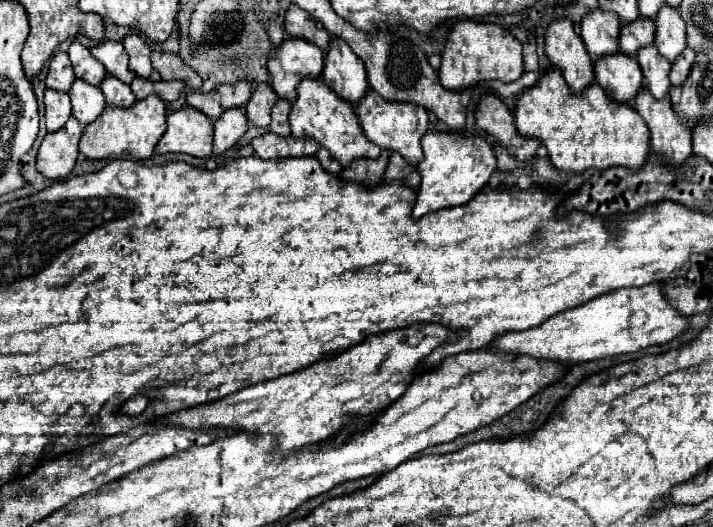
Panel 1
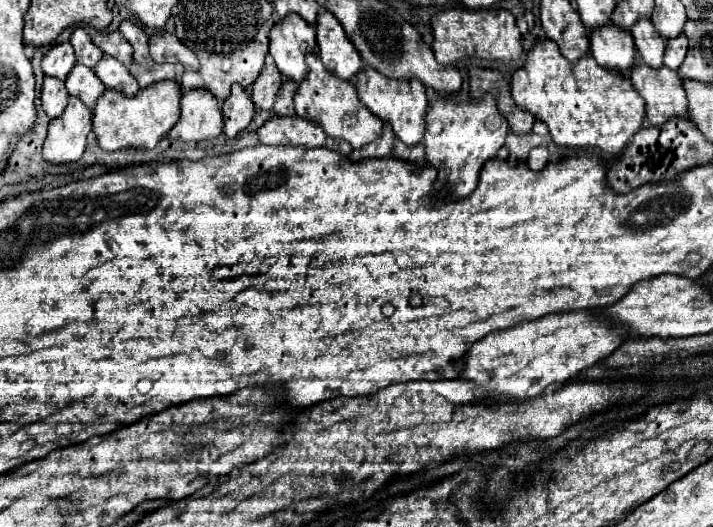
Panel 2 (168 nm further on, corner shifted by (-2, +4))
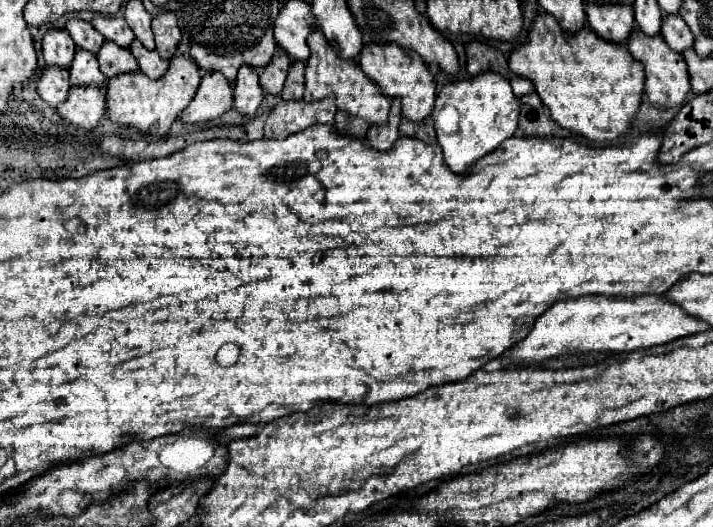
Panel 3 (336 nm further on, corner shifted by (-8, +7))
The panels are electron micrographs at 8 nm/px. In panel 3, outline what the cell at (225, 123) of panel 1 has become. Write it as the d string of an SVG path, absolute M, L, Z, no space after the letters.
M240 68L236 84L234 84L234 110L240 116L254 116L264 92L258 84L258 72L254 68Z

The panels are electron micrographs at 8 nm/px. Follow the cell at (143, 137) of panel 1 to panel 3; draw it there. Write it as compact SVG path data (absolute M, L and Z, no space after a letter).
M174 56L174 60L170 60L166 76L162 76L160 80L150 80L142 72L110 78L106 84L106 116L120 126L136 128L142 134L166 136L172 122L194 98L200 78L202 74L198 72L198 66L186 56Z

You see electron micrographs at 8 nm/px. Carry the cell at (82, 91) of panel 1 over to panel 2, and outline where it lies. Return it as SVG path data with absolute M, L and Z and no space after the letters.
M76 63L66 77L66 89L70 95L84 101L90 109L96 107L96 99L104 93L104 83L96 77L96 73L82 63Z

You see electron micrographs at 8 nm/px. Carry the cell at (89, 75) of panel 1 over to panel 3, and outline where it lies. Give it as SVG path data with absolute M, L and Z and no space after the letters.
M72 18L66 22L66 30L70 32L70 36L74 38L74 42L80 50L88 50L92 54L98 54L100 46L104 44L104 36L100 32L96 32L94 26L86 20Z

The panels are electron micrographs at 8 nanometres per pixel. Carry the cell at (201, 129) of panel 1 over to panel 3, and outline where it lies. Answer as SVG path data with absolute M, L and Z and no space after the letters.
M206 72L190 106L180 114L184 124L210 122L232 108L232 86L220 72Z

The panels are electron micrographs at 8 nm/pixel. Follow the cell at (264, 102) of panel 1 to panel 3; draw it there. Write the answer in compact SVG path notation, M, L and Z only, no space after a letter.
M278 50L274 54L274 60L259 72L260 86L264 88L266 94L280 94L282 92L289 68L290 58L282 50Z

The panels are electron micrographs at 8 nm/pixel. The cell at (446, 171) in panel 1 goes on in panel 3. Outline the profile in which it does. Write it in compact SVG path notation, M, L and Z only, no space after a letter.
M482 72L478 78L456 80L446 84L432 110L438 146L444 150L444 160L456 174L466 174L470 166L482 156L496 150L504 140L516 132L520 102L512 94L506 78L494 72Z

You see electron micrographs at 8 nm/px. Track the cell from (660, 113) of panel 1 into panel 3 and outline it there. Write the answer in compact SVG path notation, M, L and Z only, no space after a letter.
M634 30L626 44L628 44L628 50L634 56L634 60L638 60L644 66L646 96L652 106L656 106L660 110L670 110L670 108L682 106L690 98L690 78L688 78L686 62L682 56L672 52L660 36L642 36L642 32Z

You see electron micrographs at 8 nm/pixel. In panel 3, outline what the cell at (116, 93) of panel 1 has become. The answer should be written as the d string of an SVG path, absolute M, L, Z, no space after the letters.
M104 42L100 52L98 52L98 62L100 62L100 70L106 78L114 78L120 74L130 74L130 72L138 72L138 62L134 60L134 56L128 50L118 48L118 44L114 42Z

